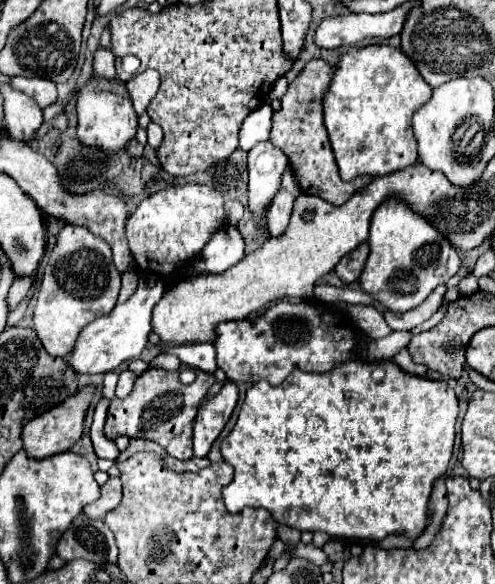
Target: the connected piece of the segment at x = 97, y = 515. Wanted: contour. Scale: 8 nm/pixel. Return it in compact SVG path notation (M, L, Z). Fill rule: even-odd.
M109 477L109 481L101 487L101 497L95 503L85 505L83 513L89 515L89 519L103 519L119 503L121 503L121 479Z

